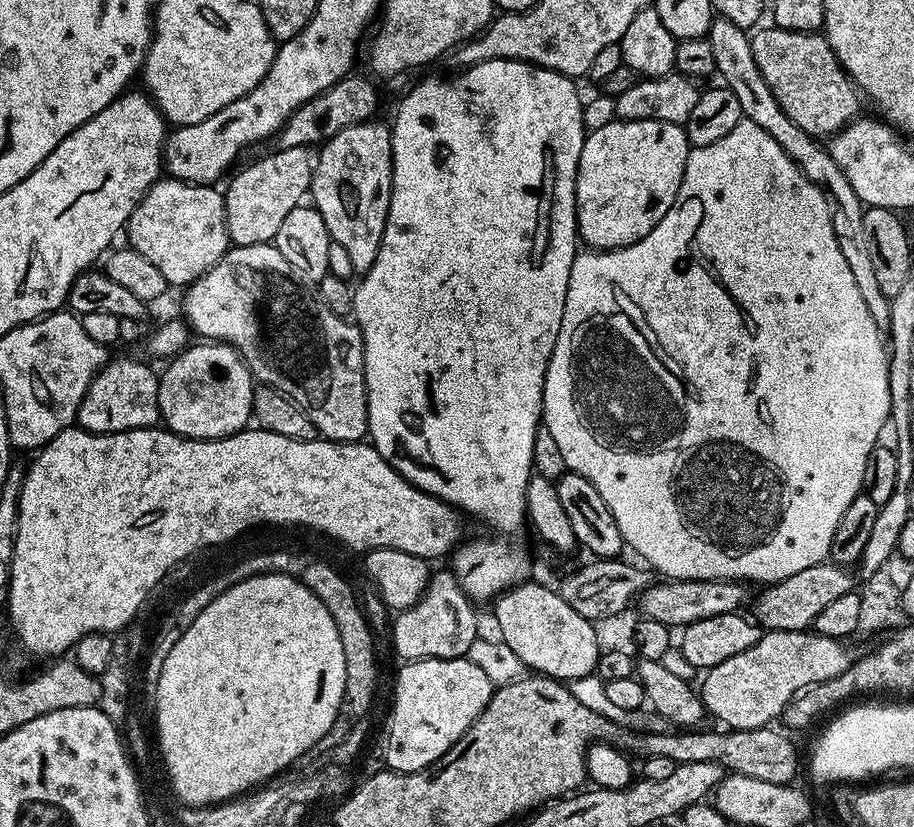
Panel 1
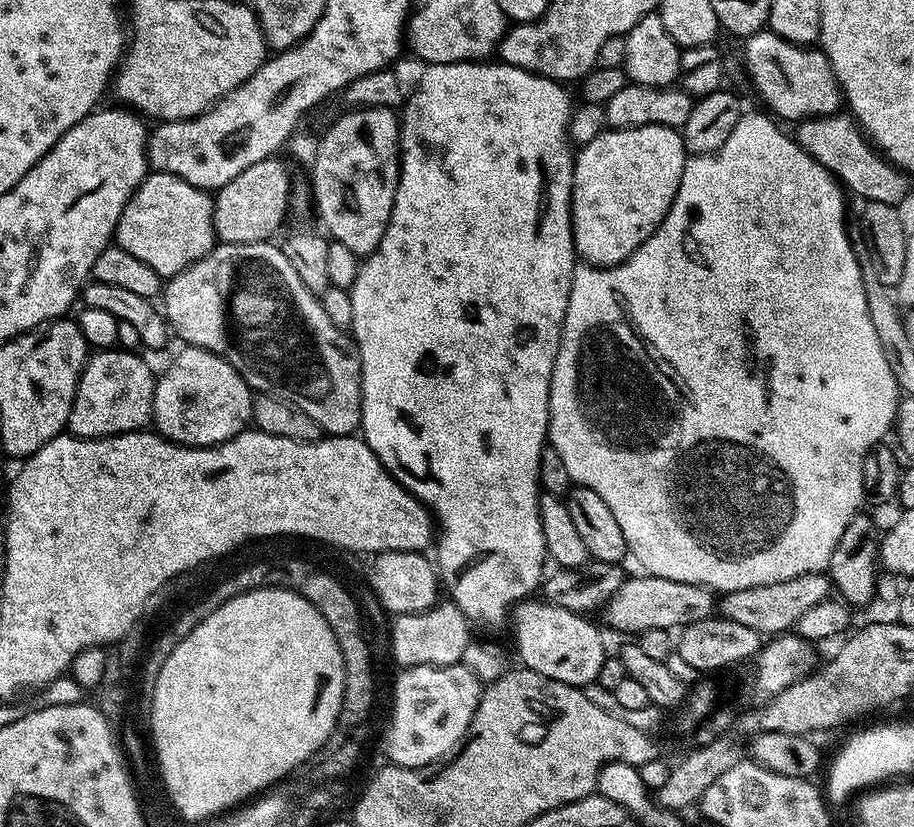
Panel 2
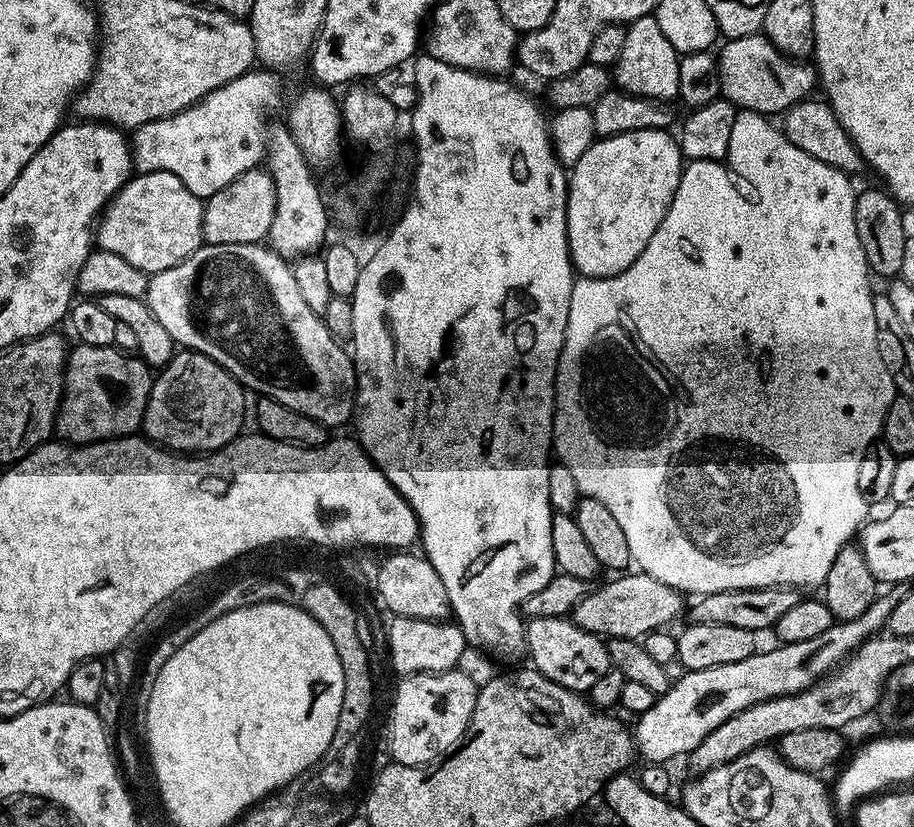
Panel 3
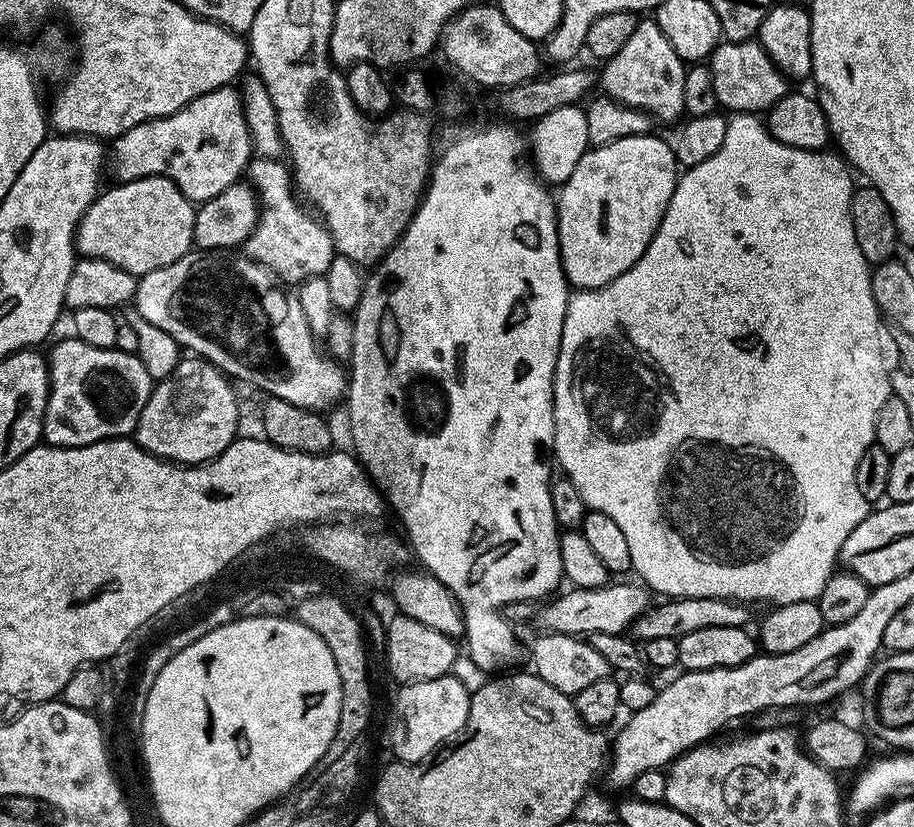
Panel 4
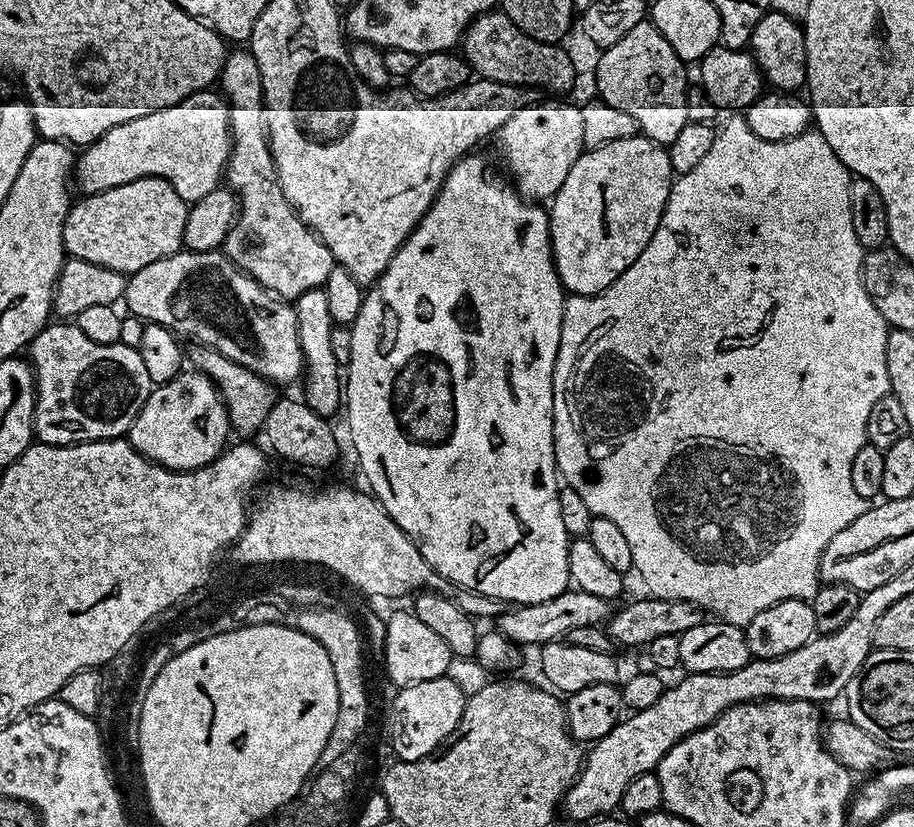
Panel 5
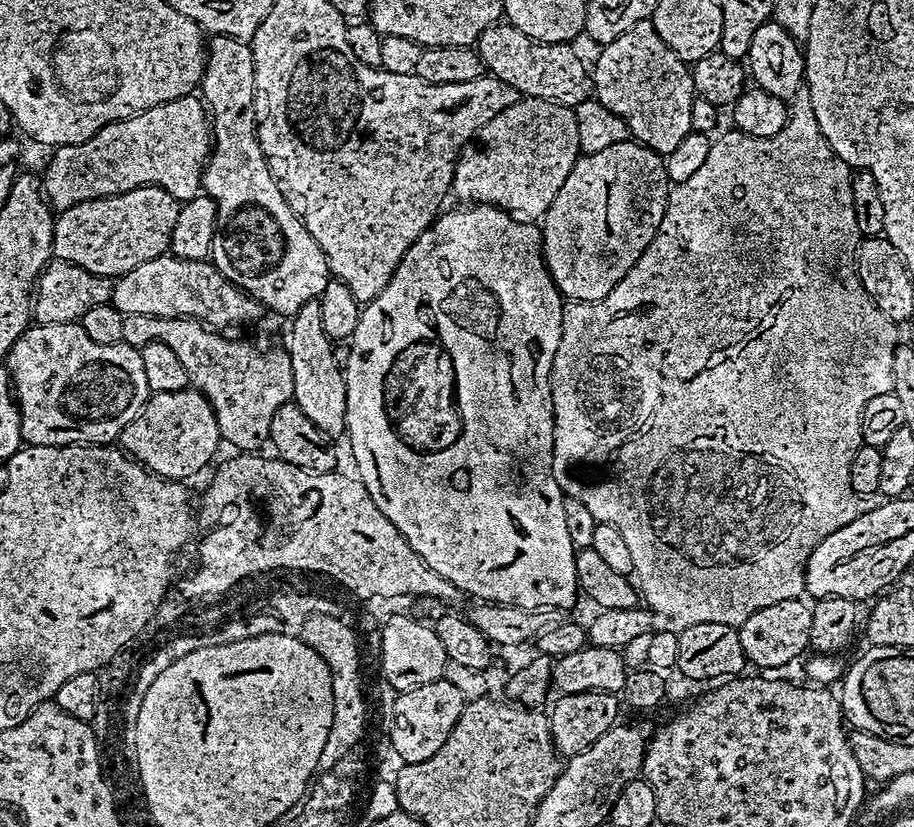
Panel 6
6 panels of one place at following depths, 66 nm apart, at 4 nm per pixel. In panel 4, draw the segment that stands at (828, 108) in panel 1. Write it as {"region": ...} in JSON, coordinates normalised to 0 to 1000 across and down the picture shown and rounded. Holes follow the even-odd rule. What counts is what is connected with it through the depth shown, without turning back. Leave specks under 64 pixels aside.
{"region":[[[830,47],[789,51],[779,62],[772,76],[777,85],[777,94],[781,99],[781,114],[786,119],[788,131],[798,137],[839,137],[840,132],[846,131],[864,110],[863,98],[847,80]]]}

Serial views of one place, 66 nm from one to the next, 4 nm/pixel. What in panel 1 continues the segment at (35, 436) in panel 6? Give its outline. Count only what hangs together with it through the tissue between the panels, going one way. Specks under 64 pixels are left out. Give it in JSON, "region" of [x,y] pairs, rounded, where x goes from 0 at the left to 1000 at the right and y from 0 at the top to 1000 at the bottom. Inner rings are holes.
{"region":[[[119,434],[113,447],[101,458],[85,504],[94,522],[140,522],[144,518],[170,518],[176,511],[173,489],[174,453],[149,435]]]}

